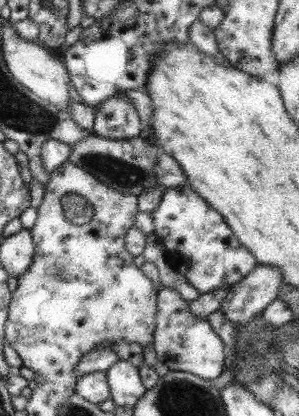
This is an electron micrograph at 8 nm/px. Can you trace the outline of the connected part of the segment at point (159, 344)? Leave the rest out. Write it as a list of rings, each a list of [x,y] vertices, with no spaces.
[[[159,286],[157,292],[156,312],[155,312],[155,329],[153,332],[153,346],[155,349],[155,358],[157,361],[166,364],[169,371],[180,371],[193,374],[205,381],[212,382],[220,376],[224,367],[224,351],[222,339],[214,332],[213,325],[208,319],[201,319],[191,315],[189,303],[180,298],[180,295],[168,288]]]

